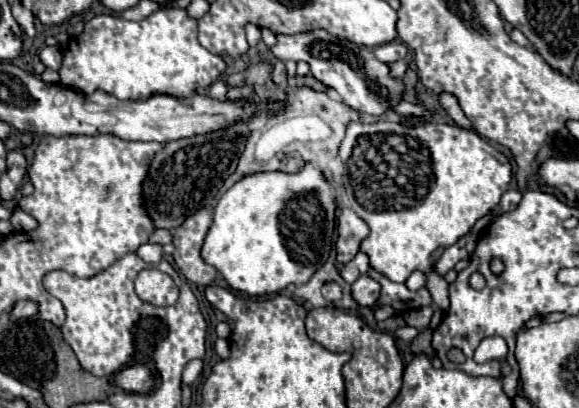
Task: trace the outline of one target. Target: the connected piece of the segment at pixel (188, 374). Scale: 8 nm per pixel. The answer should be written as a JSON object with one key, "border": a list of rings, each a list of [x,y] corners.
{"border":[[[191,360],[185,370],[183,370],[183,382],[185,384],[191,384],[199,374],[201,374],[201,368],[203,368],[203,362],[201,360]]]}

